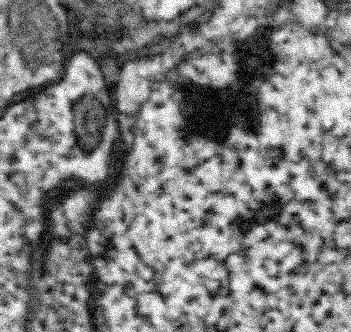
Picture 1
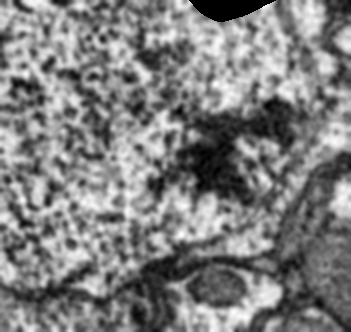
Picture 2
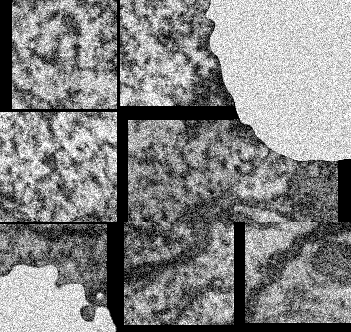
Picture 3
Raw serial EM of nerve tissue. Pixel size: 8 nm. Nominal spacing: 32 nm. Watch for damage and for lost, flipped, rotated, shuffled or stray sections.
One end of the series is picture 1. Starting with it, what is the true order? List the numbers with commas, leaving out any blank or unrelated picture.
1, 2, 3

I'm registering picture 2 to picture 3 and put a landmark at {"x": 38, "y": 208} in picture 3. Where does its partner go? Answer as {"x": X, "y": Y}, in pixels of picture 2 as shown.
{"x": 13, "y": 274}

